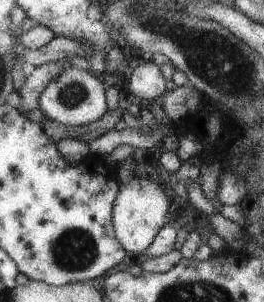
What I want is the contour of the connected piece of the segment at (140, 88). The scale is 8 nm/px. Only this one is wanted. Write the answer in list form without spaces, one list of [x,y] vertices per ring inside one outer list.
[[[141,59],[130,69],[127,84],[132,100],[141,99],[154,102],[166,92],[166,81],[161,76],[159,65]]]

